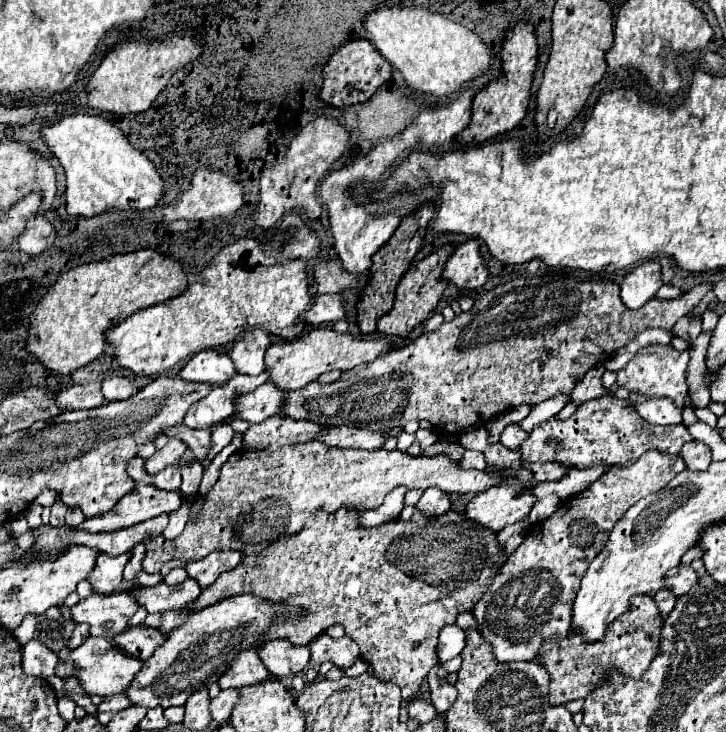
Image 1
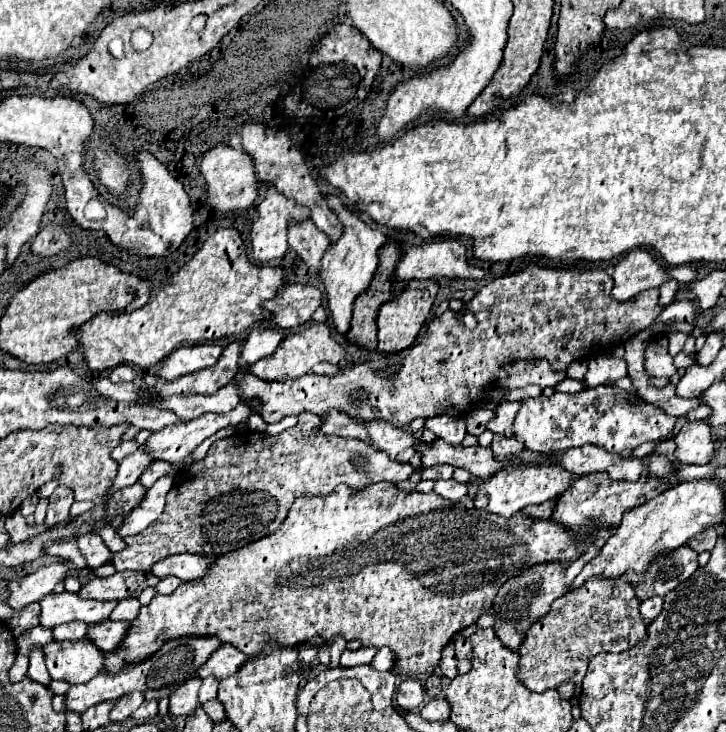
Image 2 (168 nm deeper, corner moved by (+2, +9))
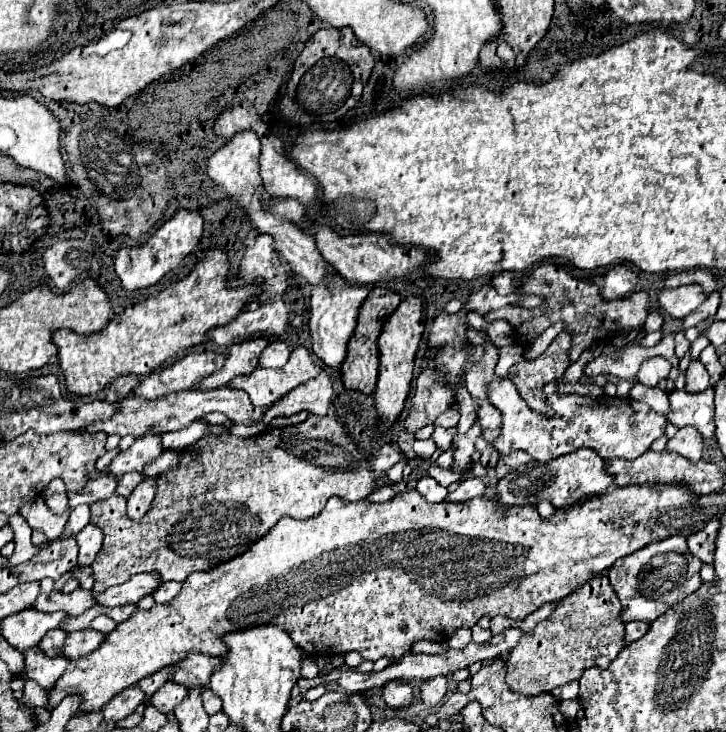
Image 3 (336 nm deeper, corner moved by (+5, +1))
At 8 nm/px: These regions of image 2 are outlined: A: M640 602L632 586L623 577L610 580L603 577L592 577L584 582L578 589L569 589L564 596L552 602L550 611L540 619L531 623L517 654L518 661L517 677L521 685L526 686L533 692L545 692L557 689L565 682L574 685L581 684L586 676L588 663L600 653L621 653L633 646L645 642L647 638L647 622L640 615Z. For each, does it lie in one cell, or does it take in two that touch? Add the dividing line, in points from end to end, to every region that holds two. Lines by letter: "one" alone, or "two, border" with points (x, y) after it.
A: one

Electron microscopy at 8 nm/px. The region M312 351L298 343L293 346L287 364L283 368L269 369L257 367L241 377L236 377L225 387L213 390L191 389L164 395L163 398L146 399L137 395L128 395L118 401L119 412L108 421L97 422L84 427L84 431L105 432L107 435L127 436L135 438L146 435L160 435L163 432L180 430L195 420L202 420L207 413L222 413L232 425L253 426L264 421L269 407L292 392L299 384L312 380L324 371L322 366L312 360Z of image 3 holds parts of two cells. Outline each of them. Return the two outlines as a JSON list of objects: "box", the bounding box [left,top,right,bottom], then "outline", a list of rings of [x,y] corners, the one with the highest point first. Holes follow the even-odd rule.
[{"box":[228,343,324,407],"outline":[[[298,343],[293,346],[287,364],[283,368],[269,369],[257,367],[241,377],[236,377],[228,384],[231,388],[244,390],[249,395],[251,403],[254,406],[264,407],[275,404],[278,400],[285,396],[285,394],[292,392],[299,384],[312,380],[324,371],[322,366],[315,364],[312,360],[312,351],[305,346]]]},{"box":[84,386,269,438],"outline":[[[225,386],[213,390],[191,389],[164,395],[163,398],[146,399],[137,395],[128,395],[118,401],[119,412],[108,421],[97,422],[84,427],[84,431],[105,432],[107,435],[127,436],[135,438],[146,435],[160,435],[163,432],[180,430],[189,426],[195,420],[202,420],[207,413],[222,413],[232,422],[232,425],[253,426],[264,421],[265,413],[269,407],[258,407],[251,403],[249,395],[244,390]]]}]

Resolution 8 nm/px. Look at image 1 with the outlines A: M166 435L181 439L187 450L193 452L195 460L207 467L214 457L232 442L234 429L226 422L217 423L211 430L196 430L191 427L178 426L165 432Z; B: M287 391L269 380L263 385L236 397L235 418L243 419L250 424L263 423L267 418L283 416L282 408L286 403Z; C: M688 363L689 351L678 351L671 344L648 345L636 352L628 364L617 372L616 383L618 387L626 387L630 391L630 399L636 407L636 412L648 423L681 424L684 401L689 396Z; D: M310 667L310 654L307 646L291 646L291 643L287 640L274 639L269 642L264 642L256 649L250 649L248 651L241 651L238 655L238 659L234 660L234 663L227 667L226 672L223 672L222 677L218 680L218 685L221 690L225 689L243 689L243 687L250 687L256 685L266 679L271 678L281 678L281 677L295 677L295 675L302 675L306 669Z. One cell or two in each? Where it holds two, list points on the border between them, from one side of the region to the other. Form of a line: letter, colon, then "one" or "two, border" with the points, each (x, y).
A: two, border (211, 430), (211, 447), (203, 462)
B: one
C: two, border (630, 393), (634, 392), (647, 397), (661, 396), (669, 398), (682, 409)
D: two, border (256, 649), (261, 662), (273, 675)

